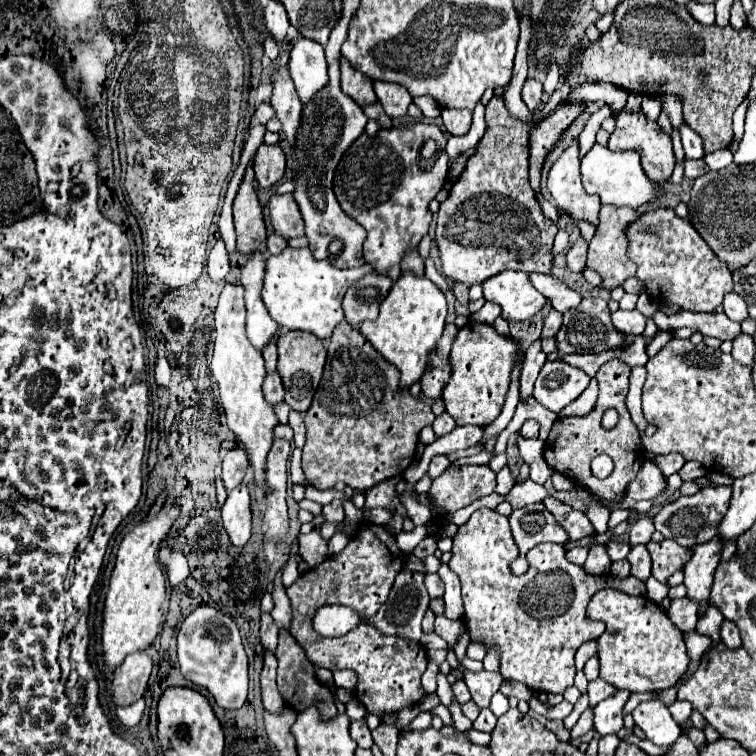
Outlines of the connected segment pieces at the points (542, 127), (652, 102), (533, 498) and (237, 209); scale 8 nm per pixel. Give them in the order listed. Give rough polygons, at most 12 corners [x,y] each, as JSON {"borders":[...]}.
{"borders":[[[564,102],[530,132],[530,184],[582,102]],[[644,98],[642,112],[648,120],[658,120],[662,104],[652,98]],[[526,480],[510,490],[506,500],[512,508],[542,502],[544,486]],[[252,164],[234,200],[236,250],[252,254],[266,242]]]}

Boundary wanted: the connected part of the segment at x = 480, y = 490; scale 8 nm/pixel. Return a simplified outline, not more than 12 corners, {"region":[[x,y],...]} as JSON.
{"region":[[456,466],[412,492],[440,514],[436,524],[496,490],[496,472]]}

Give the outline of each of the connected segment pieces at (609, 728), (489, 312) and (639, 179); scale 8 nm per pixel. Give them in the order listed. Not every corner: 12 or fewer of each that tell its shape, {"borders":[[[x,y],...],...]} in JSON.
{"borders":[[[616,690],[594,708],[600,736],[624,728],[622,706],[630,692]],[[486,302],[470,320],[492,324],[502,316],[502,308]],[[594,144],[582,158],[586,192],[638,208],[658,196],[636,152]]]}

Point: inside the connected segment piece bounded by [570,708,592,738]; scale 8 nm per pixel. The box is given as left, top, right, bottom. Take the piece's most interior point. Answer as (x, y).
(584, 724)

